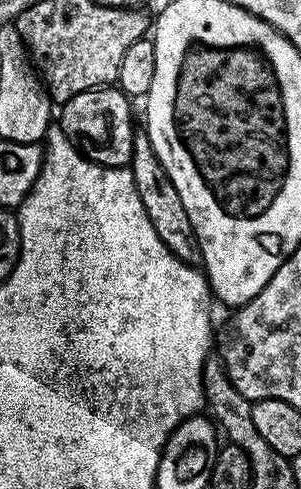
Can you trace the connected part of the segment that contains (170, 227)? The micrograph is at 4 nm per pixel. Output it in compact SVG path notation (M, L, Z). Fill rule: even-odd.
M147 131L136 133L130 167L134 174L134 186L138 186L138 198L142 198L142 206L146 206L146 218L150 218L154 230L158 230L158 238L162 238L162 242L166 242L169 250L182 262L193 266L203 265L198 238L194 234L194 226L190 226L186 206L182 206L182 198L178 198L178 190L174 190L166 170L162 170L162 162L158 162L158 154L154 154L154 146L150 146Z

